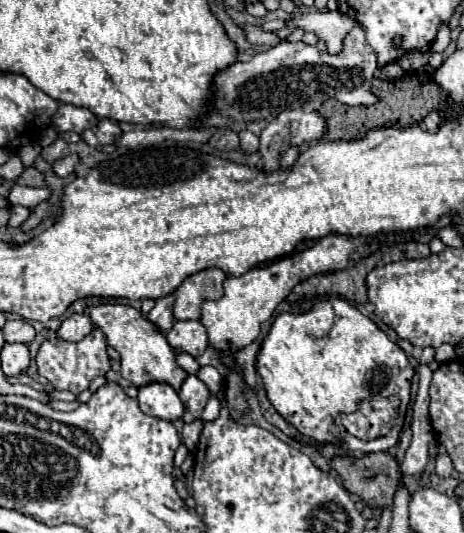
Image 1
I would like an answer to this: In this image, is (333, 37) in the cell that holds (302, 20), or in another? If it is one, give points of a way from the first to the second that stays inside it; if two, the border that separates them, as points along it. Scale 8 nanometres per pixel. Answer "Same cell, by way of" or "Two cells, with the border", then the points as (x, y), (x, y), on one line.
Same cell, by way of (318, 23)

